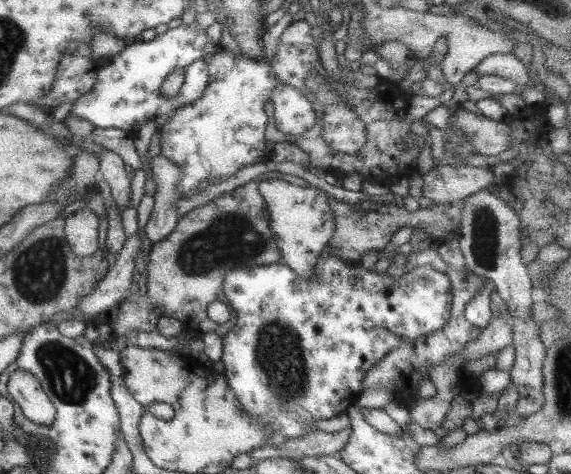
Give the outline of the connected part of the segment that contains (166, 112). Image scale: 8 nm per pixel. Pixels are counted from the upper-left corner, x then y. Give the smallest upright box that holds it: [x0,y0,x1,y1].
[67,21,217,138]

